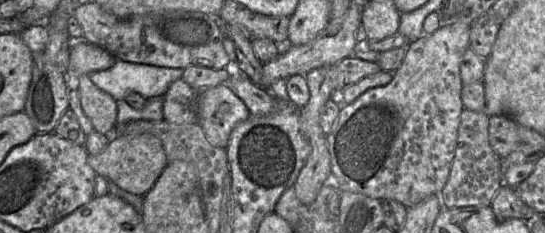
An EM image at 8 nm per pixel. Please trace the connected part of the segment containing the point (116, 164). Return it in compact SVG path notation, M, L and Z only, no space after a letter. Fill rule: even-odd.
M151 135L117 136L100 154L88 154L88 163L96 174L114 182L122 190L144 196L154 185L168 161L161 141Z

